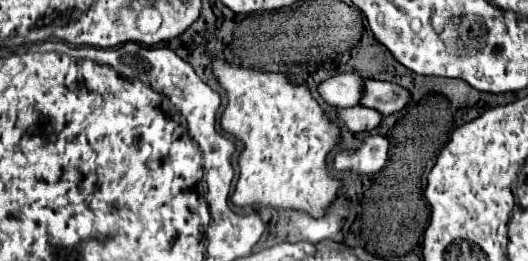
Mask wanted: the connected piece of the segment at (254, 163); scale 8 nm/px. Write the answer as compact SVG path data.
M212 56L212 74L228 96L228 106L220 116L220 128L244 144L244 150L238 154L240 178L232 194L234 206L268 206L274 210L302 210L314 218L324 216L342 188L342 182L328 174L326 164L328 154L340 144L340 128L330 122L320 104L312 98L310 88L306 84L294 84L286 74L242 68L218 56Z

